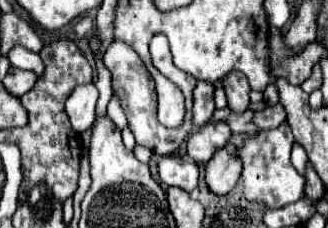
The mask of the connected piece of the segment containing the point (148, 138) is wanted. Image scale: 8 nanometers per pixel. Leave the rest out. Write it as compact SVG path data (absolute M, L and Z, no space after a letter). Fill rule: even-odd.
M113 42L107 48L103 62L105 62L105 66L109 68L109 72L113 76L113 90L125 100L123 110L125 110L129 128L131 128L137 144L151 148L153 154L157 154L157 156L169 156L169 154L173 154L181 146L181 142L189 136L189 132L191 132L191 120L189 120L189 116L177 128L167 128L167 126L159 124L159 120L157 120L157 94L155 94L153 78L147 72L147 68L141 62L141 58L137 56L137 52L131 46L127 46L125 42ZM115 80L117 80L117 88L115 88Z

